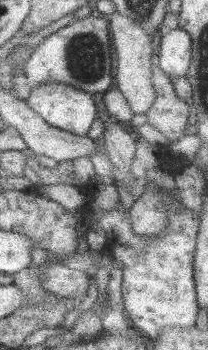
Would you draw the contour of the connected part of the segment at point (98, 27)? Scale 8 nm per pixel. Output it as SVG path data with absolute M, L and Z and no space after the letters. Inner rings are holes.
M108 16L78 19L47 37L27 62L27 75L34 87L47 82L71 84L86 92L108 92L114 88L114 63L111 21Z

